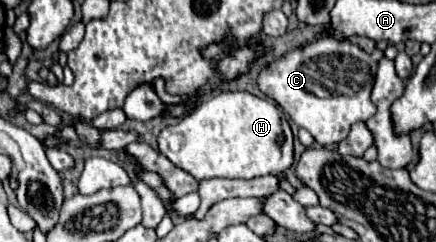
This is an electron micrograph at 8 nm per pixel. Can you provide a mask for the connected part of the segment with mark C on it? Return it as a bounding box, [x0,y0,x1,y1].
[258,39,376,147]

